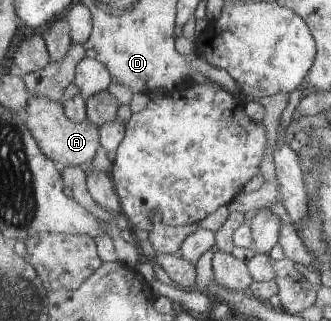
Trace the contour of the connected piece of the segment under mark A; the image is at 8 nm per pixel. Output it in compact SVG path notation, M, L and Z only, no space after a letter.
M43 96L30 98L26 117L29 131L39 142L41 152L47 158L51 158L61 169L69 166L84 167L95 158L97 149L100 147L100 128L88 119L75 122L69 118L61 101L55 102Z

